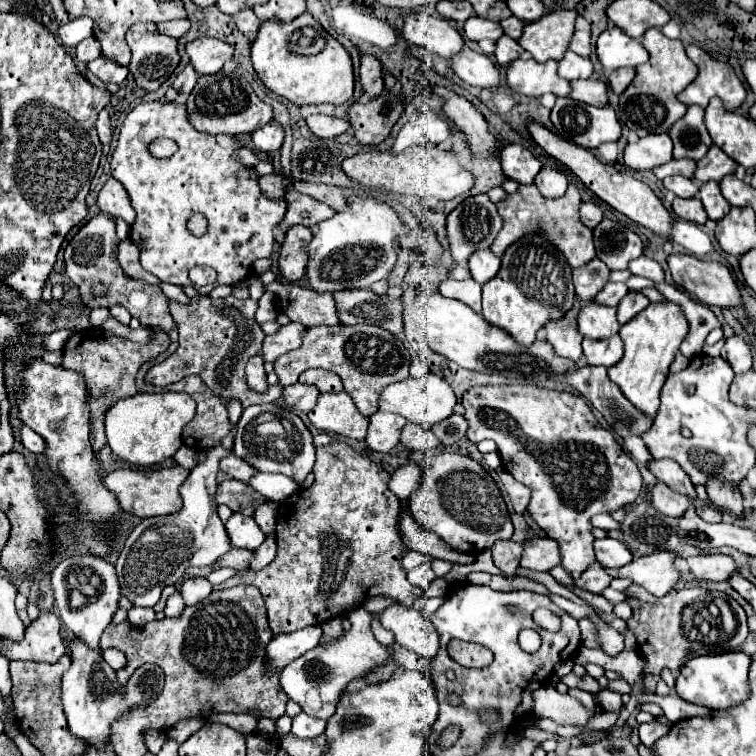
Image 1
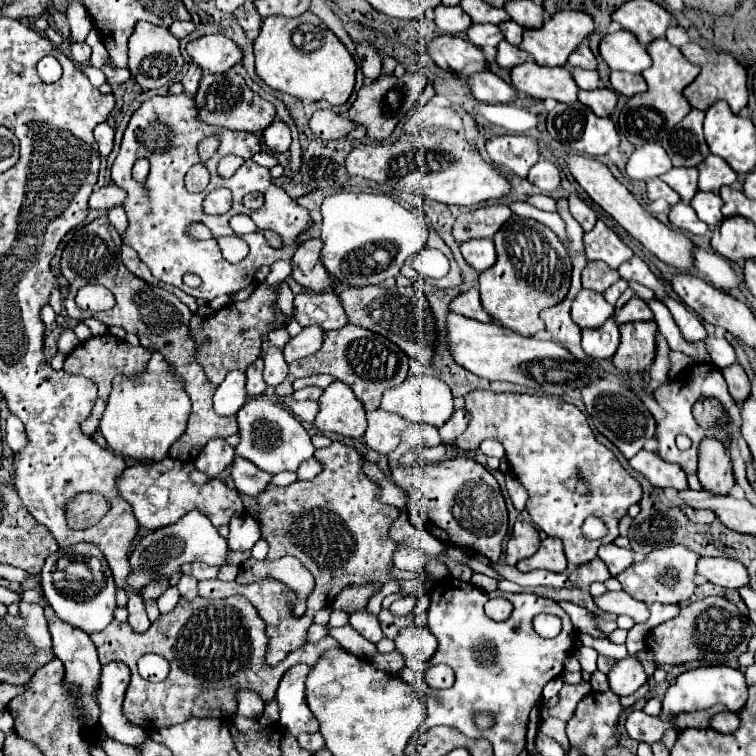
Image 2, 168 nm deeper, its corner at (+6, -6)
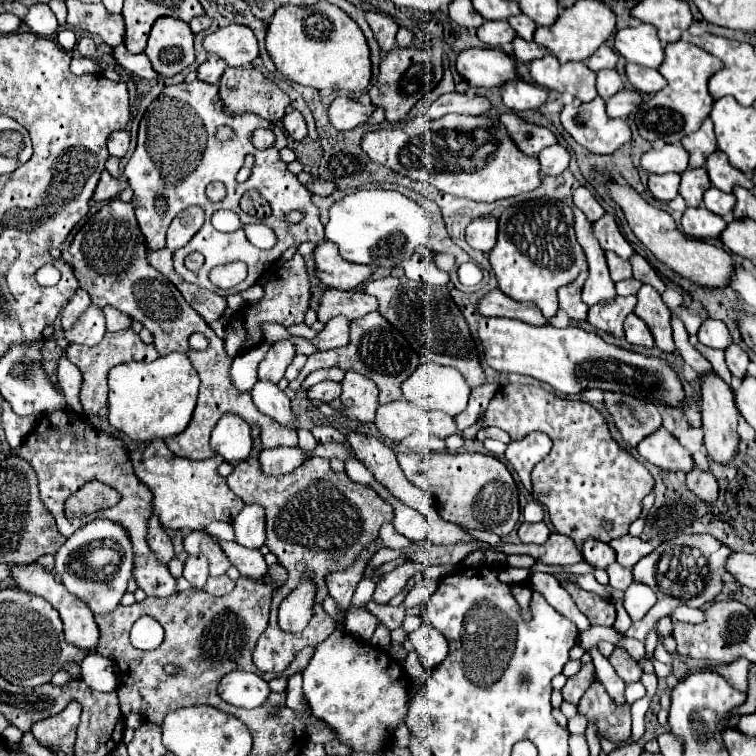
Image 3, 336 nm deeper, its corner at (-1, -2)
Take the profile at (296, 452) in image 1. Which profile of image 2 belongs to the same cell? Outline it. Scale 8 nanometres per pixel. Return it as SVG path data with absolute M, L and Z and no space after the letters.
M265 391L261 397L249 399L241 411L237 413L239 421L239 435L241 443L235 447L235 453L243 459L253 461L257 467L261 467L267 473L281 473L281 471L297 471L297 467L311 459L315 453L315 447L309 439L309 433L303 429L303 425L293 417L291 411L281 407L279 403L269 401L271 393Z

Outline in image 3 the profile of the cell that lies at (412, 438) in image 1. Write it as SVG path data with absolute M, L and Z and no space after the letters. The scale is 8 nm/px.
M430 411L428 419L430 419L430 429L436 437L446 439L446 437L456 433L456 425L454 425L454 419L450 415L446 415L442 411Z

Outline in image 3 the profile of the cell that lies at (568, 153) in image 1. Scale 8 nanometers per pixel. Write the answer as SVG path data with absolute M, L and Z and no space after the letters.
M608 181L606 191L614 199L614 203L618 203L620 209L624 211L626 221L628 221L630 229L634 231L634 235L656 255L656 259L660 259L664 265L668 265L670 269L674 269L676 273L680 273L682 277L688 277L690 281L694 281L698 285L704 285L710 289L728 285L728 275L732 273L734 263L732 263L732 257L724 249L714 247L702 239L690 239L688 235L678 231L670 213L648 205L640 197L640 193L630 185L620 185L616 181Z

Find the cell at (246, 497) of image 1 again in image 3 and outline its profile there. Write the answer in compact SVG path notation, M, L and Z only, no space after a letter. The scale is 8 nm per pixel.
M156 439L154 443L150 443L146 447L146 451L142 453L130 453L132 455L132 465L134 465L134 473L136 477L152 491L152 513L160 519L160 525L164 529L206 529L208 523L212 521L226 521L232 523L232 519L236 519L236 515L244 509L244 501L226 485L226 479L220 477L216 473L216 467L222 463L220 457L210 457L210 459L202 459L202 461L190 461L190 459L182 459L172 455L172 451L166 447L166 443L162 439Z

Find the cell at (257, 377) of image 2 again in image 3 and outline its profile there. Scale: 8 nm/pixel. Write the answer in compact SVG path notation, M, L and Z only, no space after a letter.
M290 341L274 343L270 347L270 351L266 353L266 357L262 359L262 363L258 365L258 379L278 383L284 377L284 371L290 365L294 353L296 351L294 351L294 345Z

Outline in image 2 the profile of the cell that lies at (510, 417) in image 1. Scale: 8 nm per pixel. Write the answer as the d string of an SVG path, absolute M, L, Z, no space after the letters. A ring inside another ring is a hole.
M471 391L465 397L463 405L471 413L469 427L465 433L461 433L455 439L455 445L463 451L467 451L467 437L495 437L505 447L505 455L511 463L511 469L515 477L525 485L529 491L527 499L527 511L533 519L533 523L543 529L549 537L559 537L565 547L565 555L569 561L569 569L577 567L581 563L587 563L597 555L597 549L601 543L613 543L619 537L617 523L627 513L627 509L635 503L639 503L643 491L641 485L621 467L617 457L601 445L589 423L587 417L571 403L561 401L557 397L549 395L523 395L523 393L493 393L493 391ZM589 515L597 515L605 521L609 527L609 533L599 541L589 541L581 535L581 525Z

